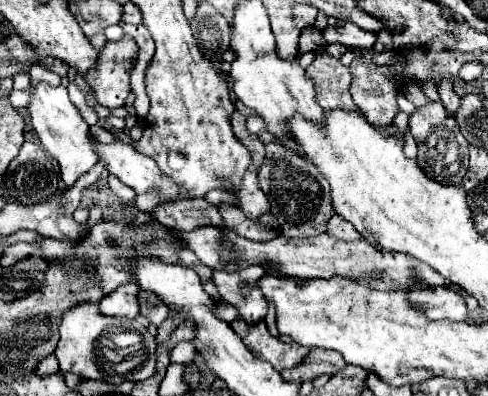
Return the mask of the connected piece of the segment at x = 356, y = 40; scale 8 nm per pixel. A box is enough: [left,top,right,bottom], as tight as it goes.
[324,23,376,49]

